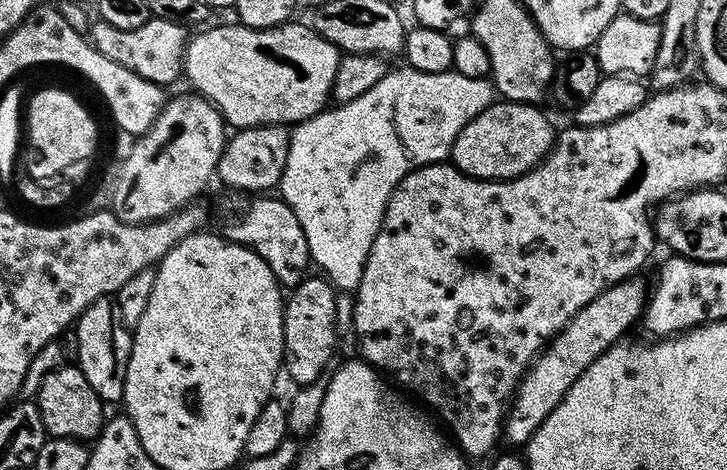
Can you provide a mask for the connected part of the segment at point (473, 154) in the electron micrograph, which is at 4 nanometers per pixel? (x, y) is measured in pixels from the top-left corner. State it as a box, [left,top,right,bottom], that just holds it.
[450,99,554,180]

